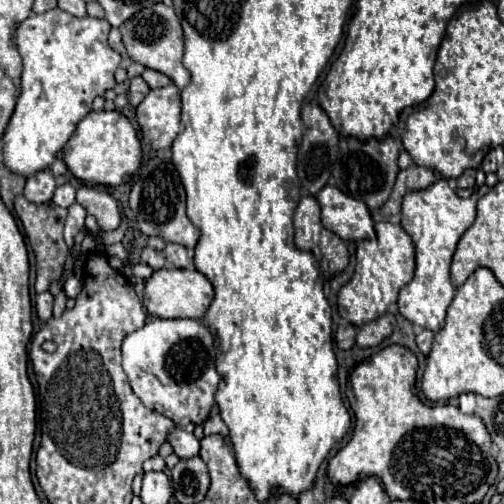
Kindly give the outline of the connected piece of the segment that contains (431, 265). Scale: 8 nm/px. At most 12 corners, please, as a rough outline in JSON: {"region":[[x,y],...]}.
{"region":[[436,180],[402,202],[416,274],[398,308],[438,332],[454,298],[450,262],[485,184],[460,198]]}

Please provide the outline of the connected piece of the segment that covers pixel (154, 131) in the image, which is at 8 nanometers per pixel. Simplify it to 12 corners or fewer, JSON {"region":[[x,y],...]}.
{"region":[[150,90],[136,108],[142,140],[168,150],[182,132],[180,90]]}

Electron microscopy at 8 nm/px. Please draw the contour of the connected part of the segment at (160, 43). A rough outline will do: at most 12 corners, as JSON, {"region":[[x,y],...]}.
{"region":[[142,8],[118,30],[134,62],[188,86],[174,8]]}

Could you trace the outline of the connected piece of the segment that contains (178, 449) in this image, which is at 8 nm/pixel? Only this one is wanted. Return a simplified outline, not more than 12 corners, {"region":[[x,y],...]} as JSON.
{"region":[[182,428],[168,432],[168,442],[180,458],[196,456],[200,442]]}

